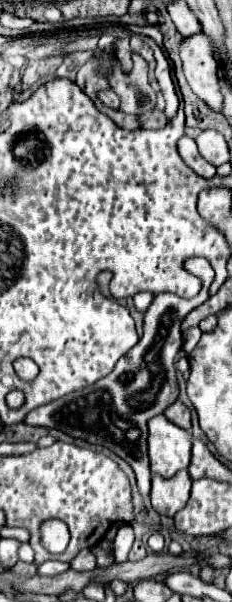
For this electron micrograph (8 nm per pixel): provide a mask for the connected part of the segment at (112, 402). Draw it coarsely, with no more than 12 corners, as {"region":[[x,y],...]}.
{"region":[[155,295],[107,377],[23,423],[109,447],[149,495],[147,421],[179,395],[179,325],[207,301]]}

